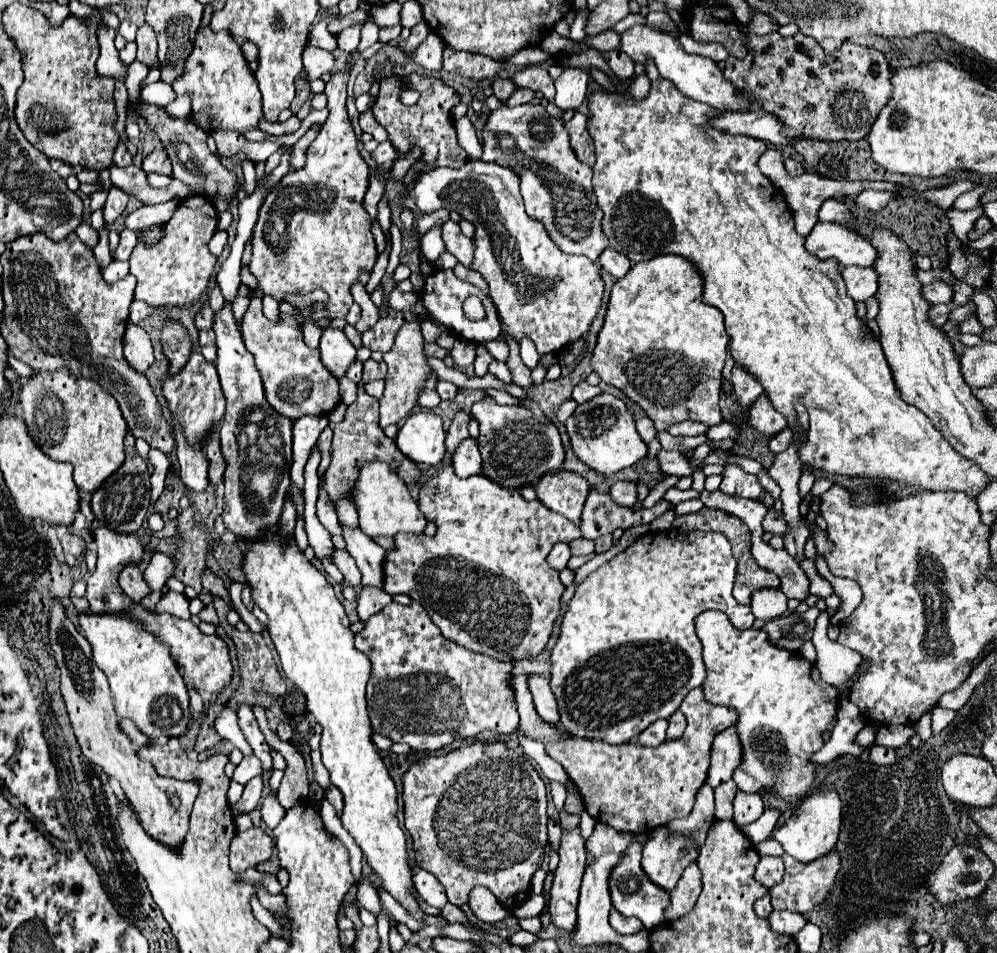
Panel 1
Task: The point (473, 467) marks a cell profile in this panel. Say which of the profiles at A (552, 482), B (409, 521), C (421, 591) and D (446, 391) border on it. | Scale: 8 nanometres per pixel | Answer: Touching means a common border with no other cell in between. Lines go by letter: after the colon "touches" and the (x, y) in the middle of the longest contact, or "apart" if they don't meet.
A: apart
B: apart
C: touches (460, 476)
D: apart

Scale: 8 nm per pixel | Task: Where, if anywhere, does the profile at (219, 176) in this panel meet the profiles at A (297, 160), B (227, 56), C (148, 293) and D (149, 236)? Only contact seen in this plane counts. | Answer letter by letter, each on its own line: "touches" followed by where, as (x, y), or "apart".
A: apart
B: touches (198, 124)
C: touches (203, 194)
D: apart

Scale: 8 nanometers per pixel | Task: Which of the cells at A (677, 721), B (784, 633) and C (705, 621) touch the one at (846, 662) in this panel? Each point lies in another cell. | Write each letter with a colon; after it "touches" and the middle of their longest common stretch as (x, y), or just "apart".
A: apart
B: touches (812, 630)
C: touches (825, 681)

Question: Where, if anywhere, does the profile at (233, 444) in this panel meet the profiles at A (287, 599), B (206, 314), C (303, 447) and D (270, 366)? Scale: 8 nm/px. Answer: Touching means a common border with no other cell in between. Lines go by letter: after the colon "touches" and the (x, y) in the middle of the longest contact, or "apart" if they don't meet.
A: touches (259, 533)
B: touches (213, 320)
C: touches (291, 454)
D: touches (260, 376)

